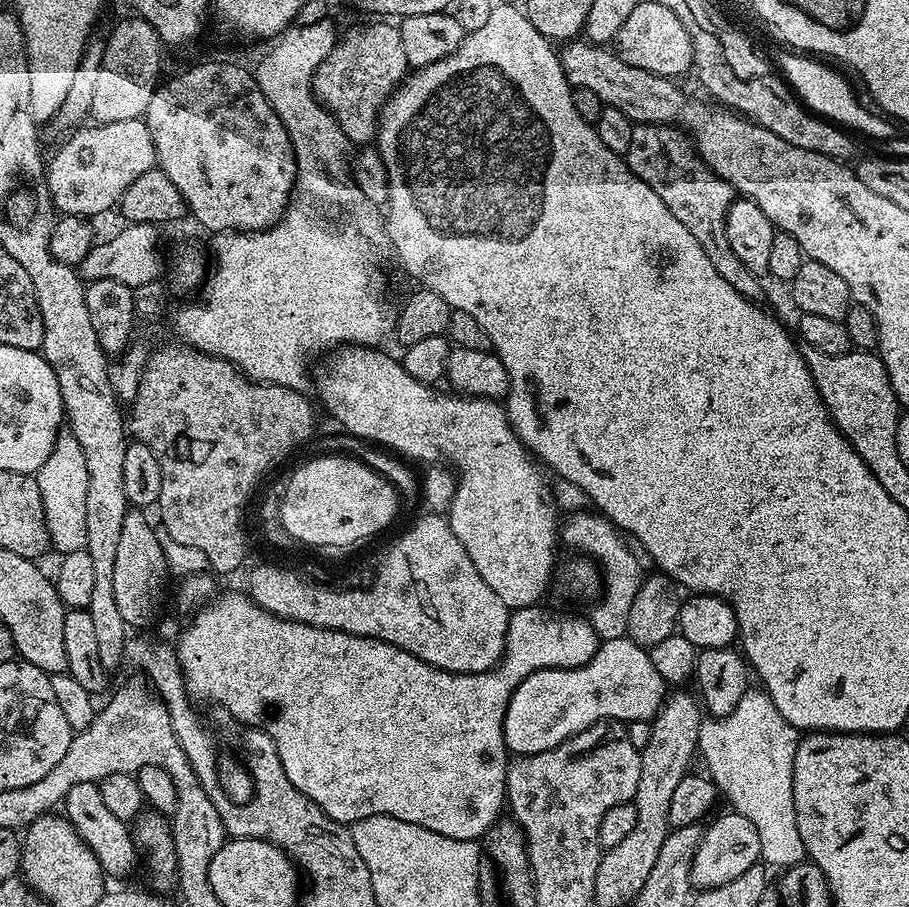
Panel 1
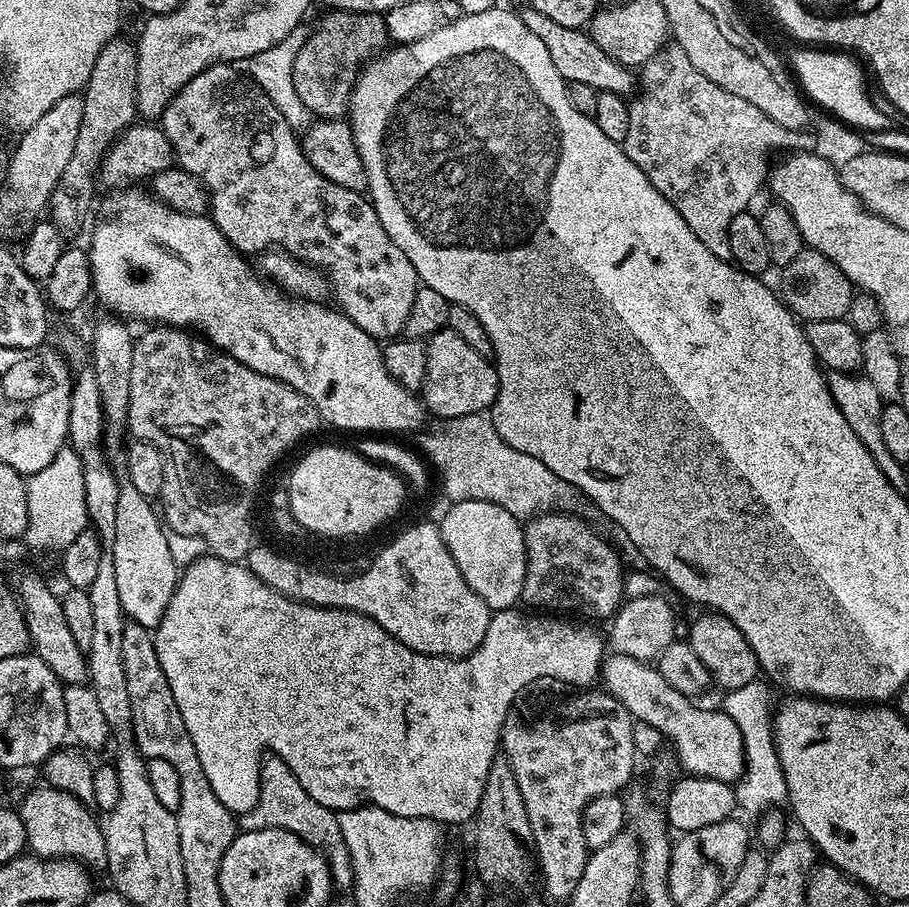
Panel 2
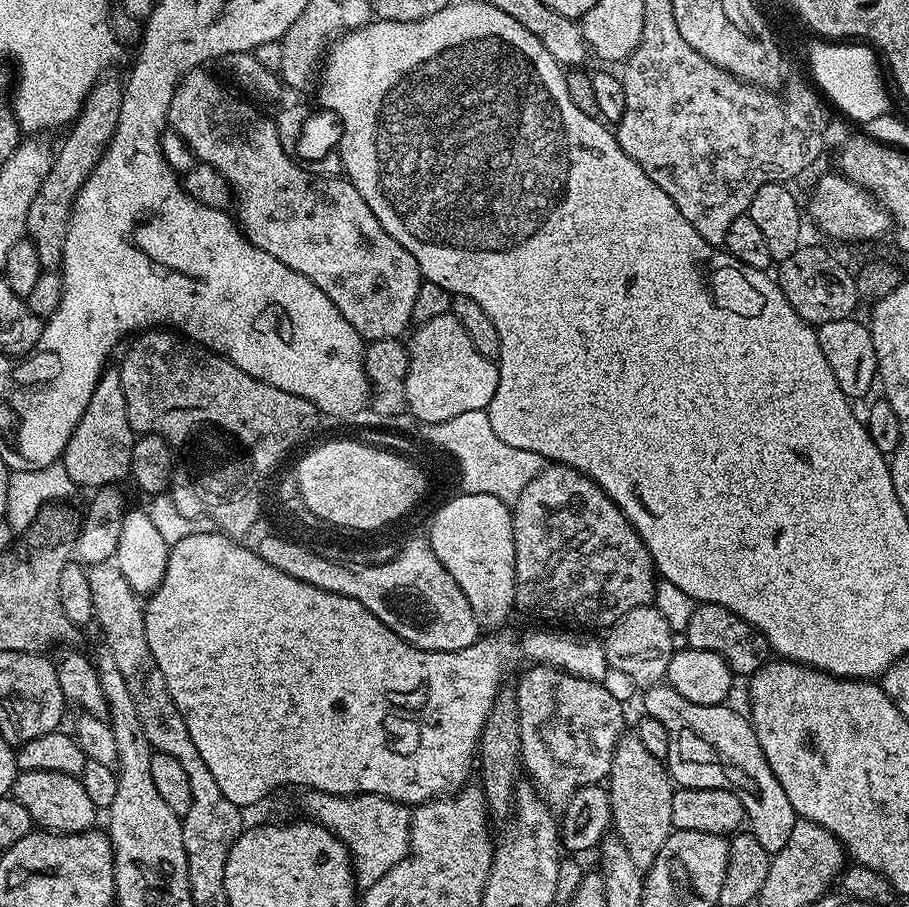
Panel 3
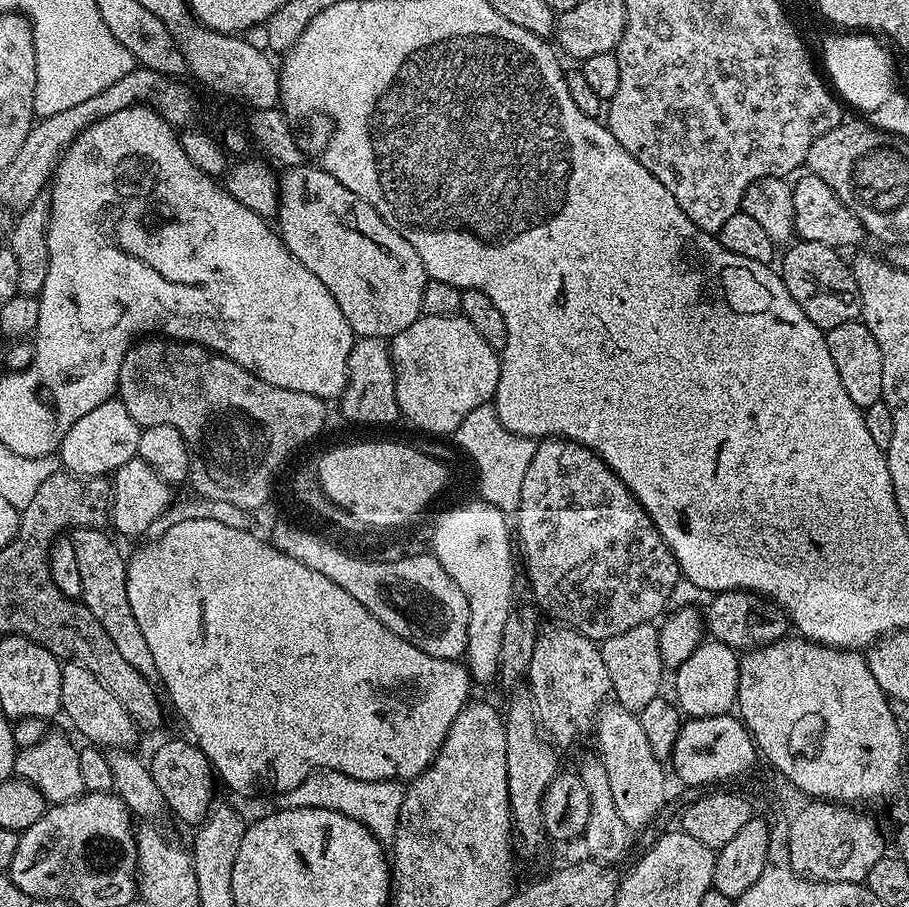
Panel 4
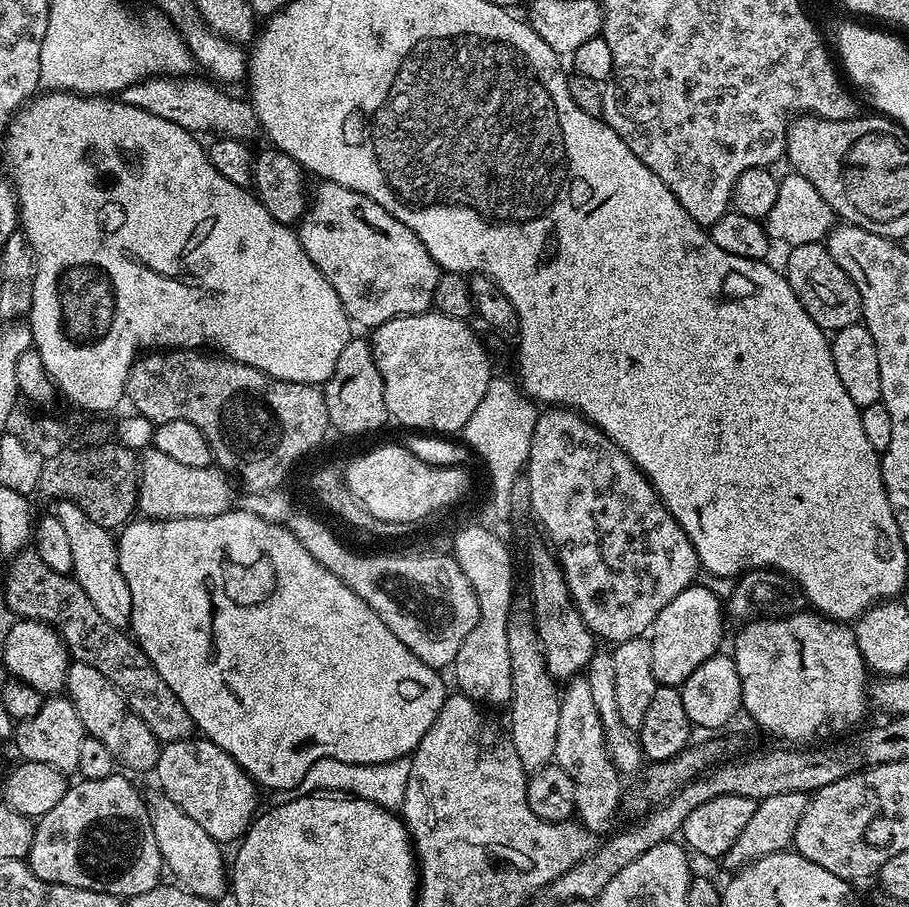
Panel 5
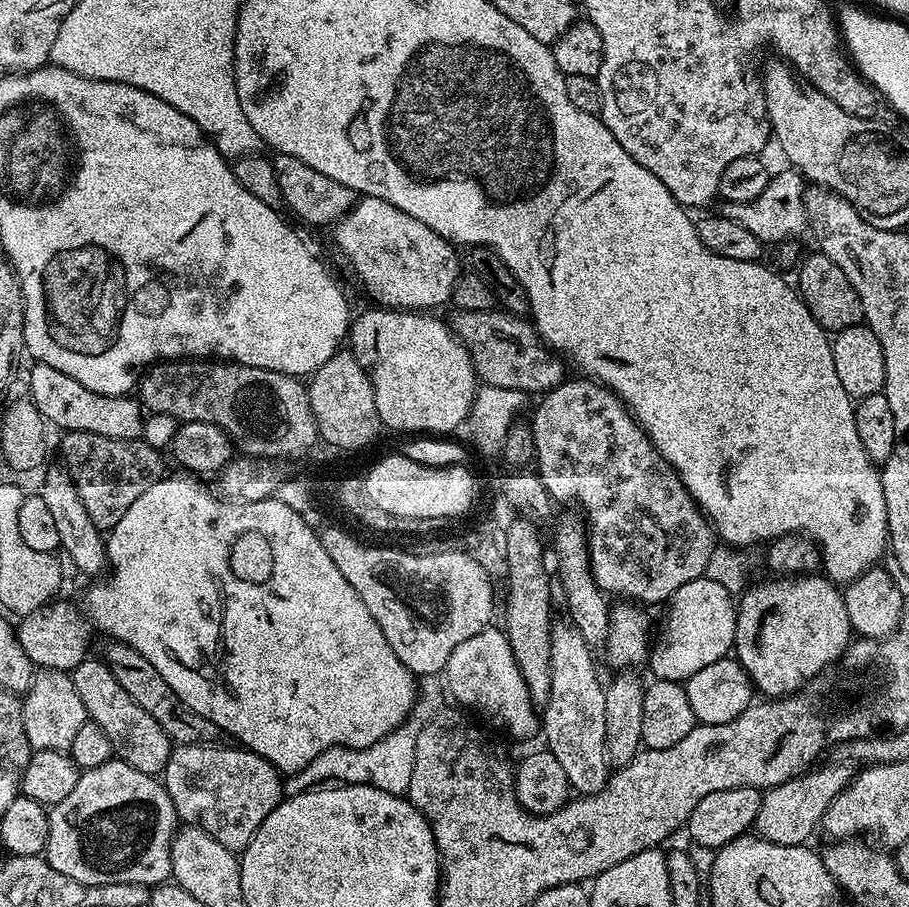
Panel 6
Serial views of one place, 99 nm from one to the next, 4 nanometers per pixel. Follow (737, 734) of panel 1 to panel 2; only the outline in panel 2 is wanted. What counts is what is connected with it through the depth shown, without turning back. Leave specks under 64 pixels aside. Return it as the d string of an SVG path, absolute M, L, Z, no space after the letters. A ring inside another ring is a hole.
M763 679L746 682L746 686L738 686L738 690L724 692L722 710L737 723L745 744L744 774L734 784L736 803L739 811L749 812L753 818L783 805L788 799L786 778L782 774L782 762L776 749L776 729L774 727L773 689Z

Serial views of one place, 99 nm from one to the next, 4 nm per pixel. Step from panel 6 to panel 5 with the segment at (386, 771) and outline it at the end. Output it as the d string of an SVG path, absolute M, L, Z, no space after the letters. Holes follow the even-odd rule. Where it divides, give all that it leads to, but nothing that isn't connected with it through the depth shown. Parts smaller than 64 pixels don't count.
M322 758L306 770L306 778L298 782L290 790L272 792L272 804L294 802L294 798L302 798L313 794L343 794L348 798L372 802L389 810L400 810L404 807L406 798L406 781L410 779L411 759L392 760L389 764L351 764L338 762L338 758Z

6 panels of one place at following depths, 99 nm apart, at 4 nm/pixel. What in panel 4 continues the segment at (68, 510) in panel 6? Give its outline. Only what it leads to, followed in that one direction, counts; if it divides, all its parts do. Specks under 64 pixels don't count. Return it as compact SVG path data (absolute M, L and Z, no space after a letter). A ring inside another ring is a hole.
M77 528L71 533L72 545L78 553L78 571L82 574L82 602L90 614L102 622L102 630L110 634L110 642L114 642L118 654L126 658L128 665L141 676L152 678L156 676L154 657L150 655L150 646L146 646L146 638L142 638L142 629L138 626L126 590L128 565L125 557L120 557L119 546L112 544L106 533L99 528Z

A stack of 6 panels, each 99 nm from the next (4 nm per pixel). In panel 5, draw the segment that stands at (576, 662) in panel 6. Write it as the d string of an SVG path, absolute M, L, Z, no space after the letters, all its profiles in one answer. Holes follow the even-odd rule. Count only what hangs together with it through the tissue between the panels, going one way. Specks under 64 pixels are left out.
M573 678L567 681L560 697L558 710L558 736L554 742L554 763L574 782L575 815L593 834L607 833L616 810L620 806L621 773L617 772L608 753L602 730L602 718L598 718L598 706L594 706L594 694L590 694L587 679Z

